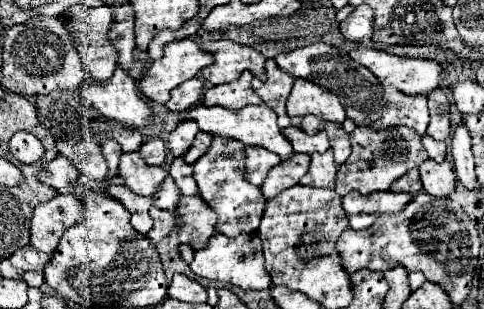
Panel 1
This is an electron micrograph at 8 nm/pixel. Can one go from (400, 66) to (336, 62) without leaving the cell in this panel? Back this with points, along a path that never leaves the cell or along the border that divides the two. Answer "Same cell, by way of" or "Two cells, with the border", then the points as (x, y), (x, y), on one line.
Two cells, with the border (348, 52), (348, 55), (358, 65), (363, 65), (377, 77), (379, 84), (382, 84), (385, 88), (389, 86), (395, 87), (398, 91), (405, 94)

